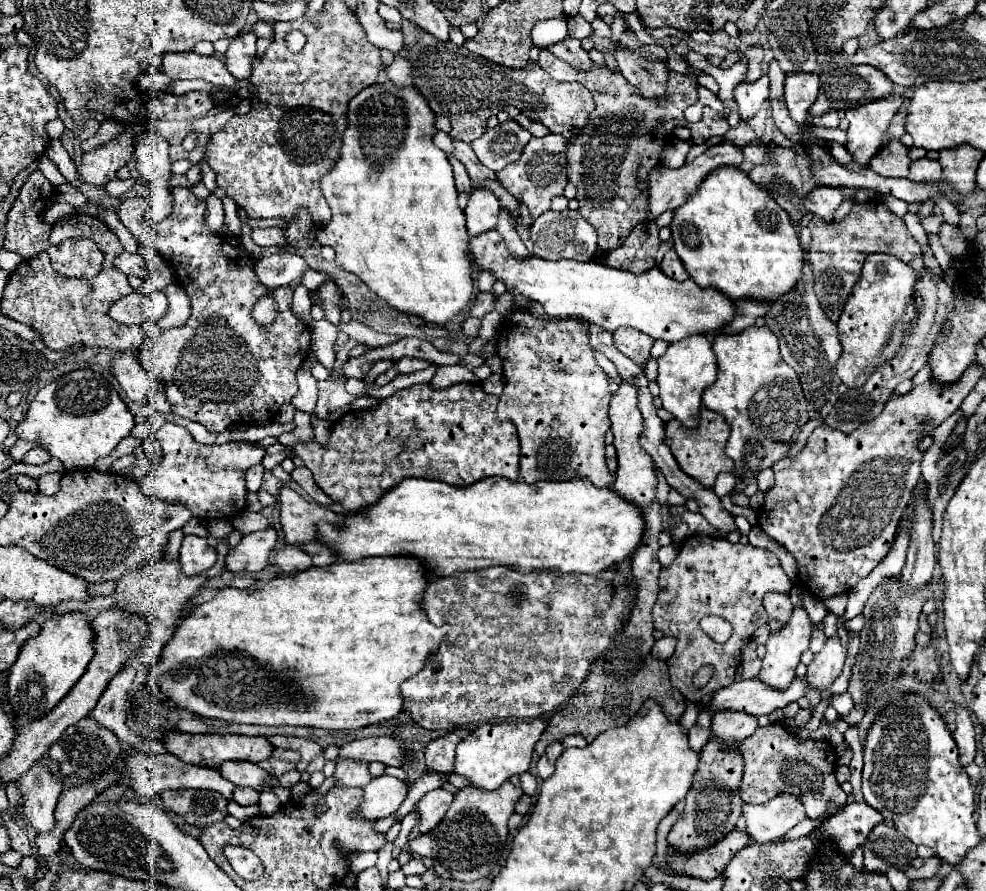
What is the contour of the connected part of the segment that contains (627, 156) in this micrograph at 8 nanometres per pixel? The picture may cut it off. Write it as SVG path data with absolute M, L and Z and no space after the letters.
M540 50L538 66L548 72L558 82L580 82L584 84L596 102L588 128L580 130L572 144L568 144L568 180L578 188L580 216L586 218L598 232L598 248L600 252L608 252L620 246L630 230L648 218L648 190L646 176L660 162L660 154L672 130L676 127L687 127L691 131L695 144L704 144L712 136L724 136L728 130L728 122L720 118L718 112L704 106L704 116L700 122L688 122L684 118L684 110L698 102L696 92L696 76L692 72L678 74L670 72L668 76L668 92L664 104L654 104L644 100L622 76L612 74L608 68L592 66L590 72L578 72L564 60L556 58L548 50Z

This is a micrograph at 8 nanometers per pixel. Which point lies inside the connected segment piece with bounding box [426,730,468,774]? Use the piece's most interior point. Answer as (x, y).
(439, 753)

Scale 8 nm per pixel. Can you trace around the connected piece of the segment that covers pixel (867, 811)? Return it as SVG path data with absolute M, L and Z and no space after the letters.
M848 802L842 812L834 816L834 838L838 840L838 850L842 854L852 854L856 846L864 844L868 832L884 818L866 802Z

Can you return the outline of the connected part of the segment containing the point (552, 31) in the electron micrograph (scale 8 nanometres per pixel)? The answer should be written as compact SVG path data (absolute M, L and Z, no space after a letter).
M556 18L556 20L548 20L548 22L538 22L534 26L532 40L534 40L536 48L548 48L548 46L556 44L558 40L564 40L566 34L568 34L566 20Z

